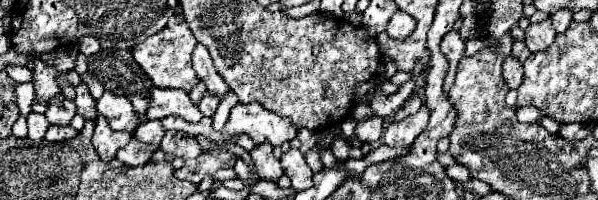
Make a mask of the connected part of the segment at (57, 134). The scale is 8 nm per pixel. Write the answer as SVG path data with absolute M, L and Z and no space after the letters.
M50 126L44 134L44 140L48 142L64 142L64 140L70 140L74 138L78 132L72 128L72 126Z

